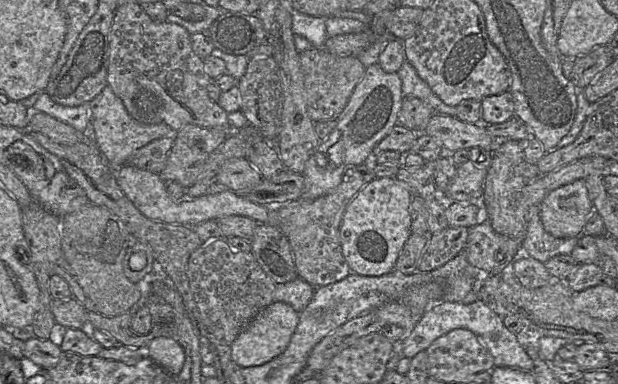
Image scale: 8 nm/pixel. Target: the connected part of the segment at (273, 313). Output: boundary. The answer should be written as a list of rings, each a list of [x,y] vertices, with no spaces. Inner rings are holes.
[[[273,301],[259,311],[230,345],[232,360],[240,367],[259,366],[271,361],[286,349],[298,318],[299,313],[289,304]]]

